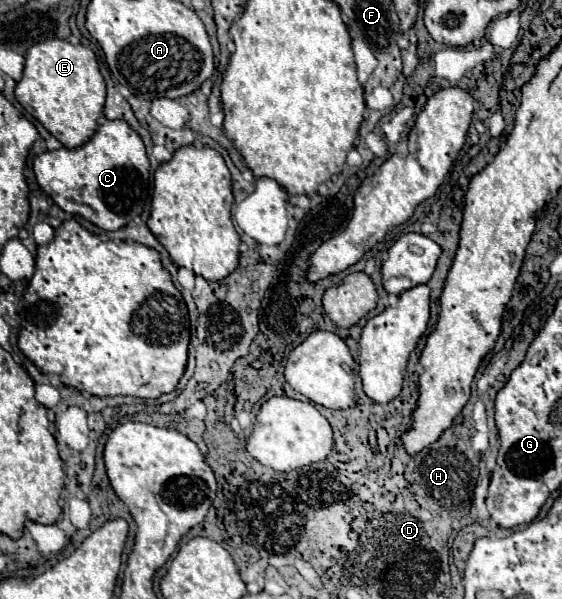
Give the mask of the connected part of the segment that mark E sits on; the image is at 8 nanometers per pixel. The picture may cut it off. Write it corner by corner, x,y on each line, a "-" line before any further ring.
58,37
32,45
26,53
24,75
16,85
16,99
64,147
84,145
98,127
106,99
106,83
94,51

